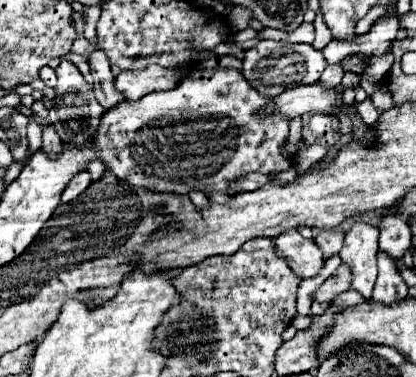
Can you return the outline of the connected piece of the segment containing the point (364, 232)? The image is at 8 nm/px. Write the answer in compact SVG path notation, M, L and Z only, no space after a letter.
M359 220L345 232L345 244L339 252L341 260L349 264L353 272L351 288L361 292L367 300L371 298L371 290L377 278L377 238L377 226Z

